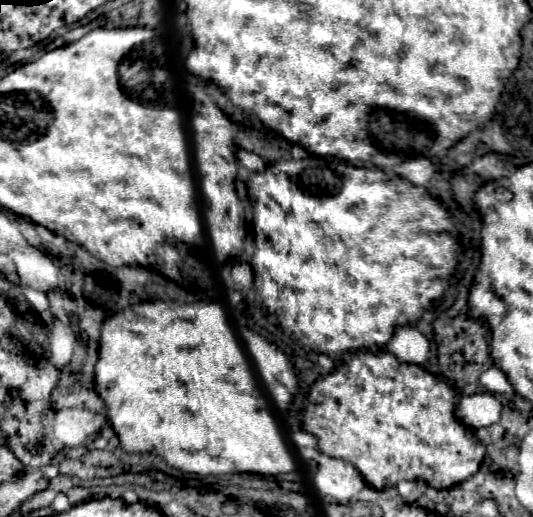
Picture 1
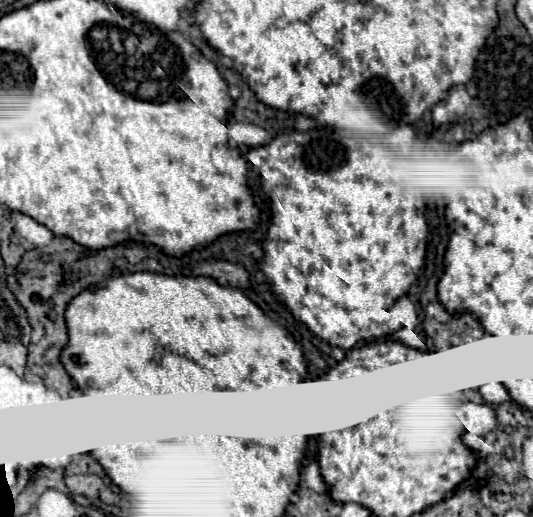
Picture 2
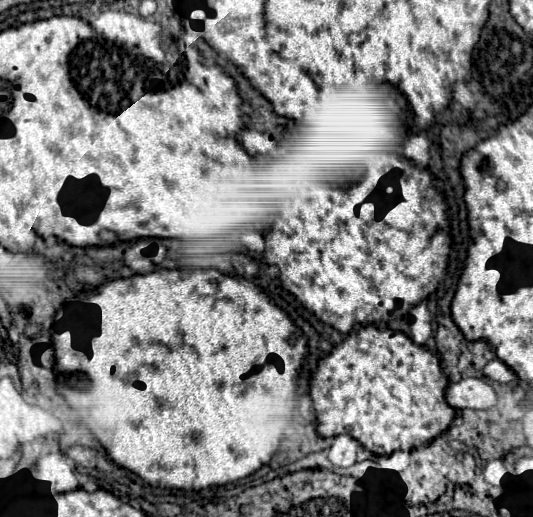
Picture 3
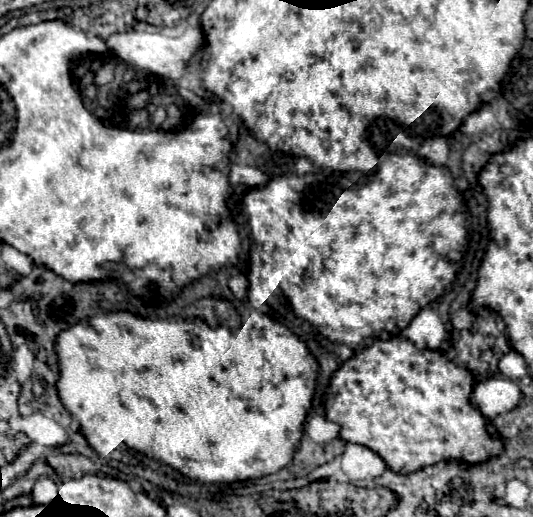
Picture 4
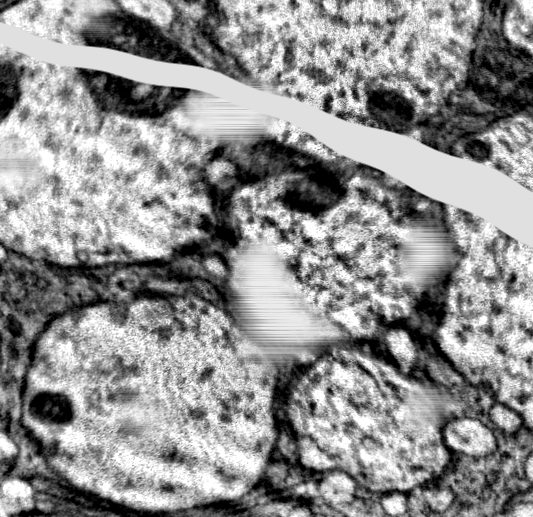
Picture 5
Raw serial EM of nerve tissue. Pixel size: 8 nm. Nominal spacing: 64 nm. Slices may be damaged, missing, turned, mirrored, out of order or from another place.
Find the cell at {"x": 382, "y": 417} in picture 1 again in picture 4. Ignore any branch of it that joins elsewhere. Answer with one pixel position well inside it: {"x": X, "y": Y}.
{"x": 409, "y": 406}

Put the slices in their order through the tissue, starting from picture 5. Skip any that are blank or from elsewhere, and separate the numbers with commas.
5, 3, 2, 4, 1

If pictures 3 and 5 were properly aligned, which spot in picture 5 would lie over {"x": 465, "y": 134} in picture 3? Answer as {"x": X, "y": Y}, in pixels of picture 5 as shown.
{"x": 464, "y": 131}

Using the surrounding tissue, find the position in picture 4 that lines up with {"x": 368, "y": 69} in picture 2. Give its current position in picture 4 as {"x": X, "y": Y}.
{"x": 367, "y": 110}

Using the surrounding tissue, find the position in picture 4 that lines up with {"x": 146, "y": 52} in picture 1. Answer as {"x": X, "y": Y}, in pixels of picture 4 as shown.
{"x": 106, "y": 68}

